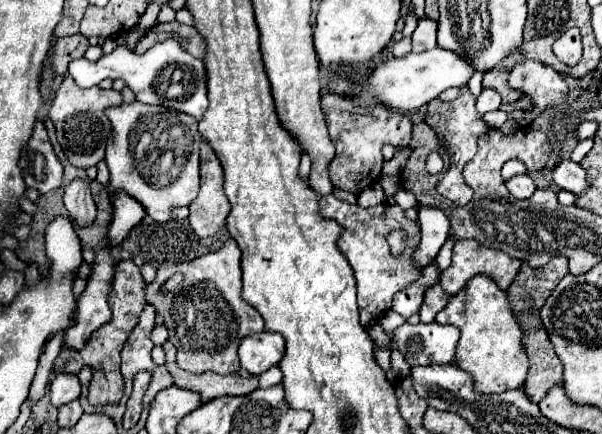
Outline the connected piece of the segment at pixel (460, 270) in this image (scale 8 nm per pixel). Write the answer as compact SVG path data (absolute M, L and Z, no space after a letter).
M458 240L450 268L442 270L440 274L440 284L450 296L454 296L466 286L472 276L484 274L498 282L502 290L506 290L516 278L518 270L518 260L508 256L506 252L486 248L476 240Z

